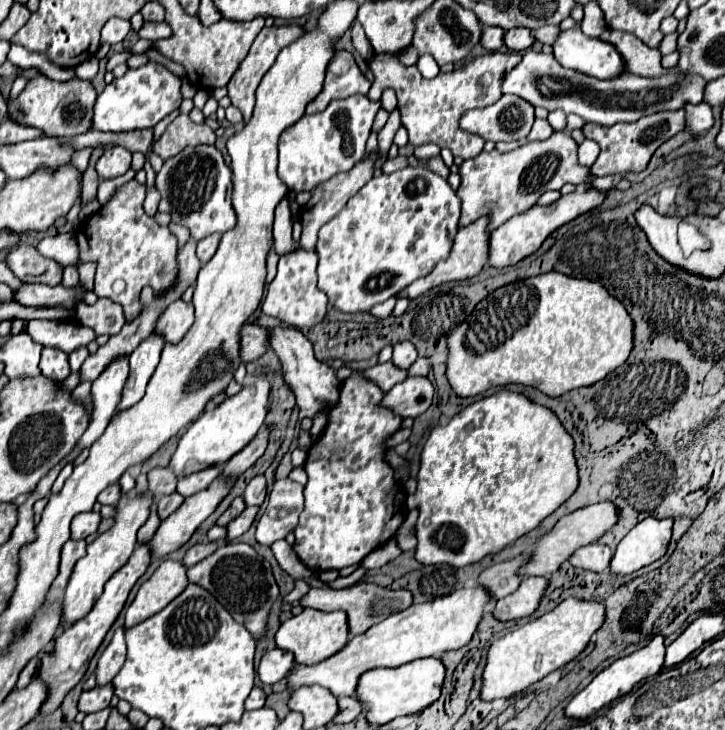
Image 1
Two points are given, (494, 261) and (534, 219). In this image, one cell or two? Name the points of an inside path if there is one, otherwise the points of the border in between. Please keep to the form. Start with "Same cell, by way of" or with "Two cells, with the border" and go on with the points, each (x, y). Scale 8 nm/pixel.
Same cell, by way of (515, 240)

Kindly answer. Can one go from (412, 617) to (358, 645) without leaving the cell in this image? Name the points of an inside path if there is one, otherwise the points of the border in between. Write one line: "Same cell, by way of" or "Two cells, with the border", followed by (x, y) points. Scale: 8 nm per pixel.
Same cell, by way of (359, 648)

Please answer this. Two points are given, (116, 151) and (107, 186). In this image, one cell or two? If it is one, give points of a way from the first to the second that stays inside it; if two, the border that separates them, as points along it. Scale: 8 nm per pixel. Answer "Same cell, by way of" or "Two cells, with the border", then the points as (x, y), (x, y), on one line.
Two cells, with the border (100, 181), (122, 176), (123, 174), (126, 174), (130, 169), (132, 169)

